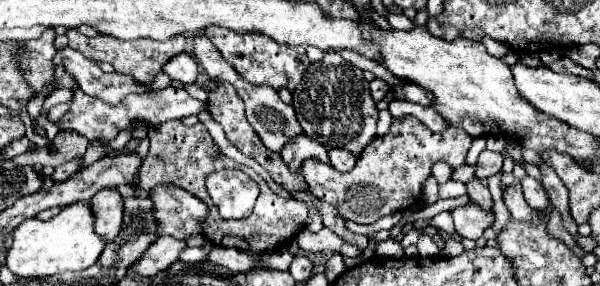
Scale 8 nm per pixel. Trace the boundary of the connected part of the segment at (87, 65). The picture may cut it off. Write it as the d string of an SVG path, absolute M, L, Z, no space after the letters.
M64 47L58 49L56 65L62 65L70 77L80 85L80 89L88 95L94 95L110 105L118 105L128 93L148 93L146 85L136 83L130 75L122 73L104 73L96 61L86 59L78 51Z

